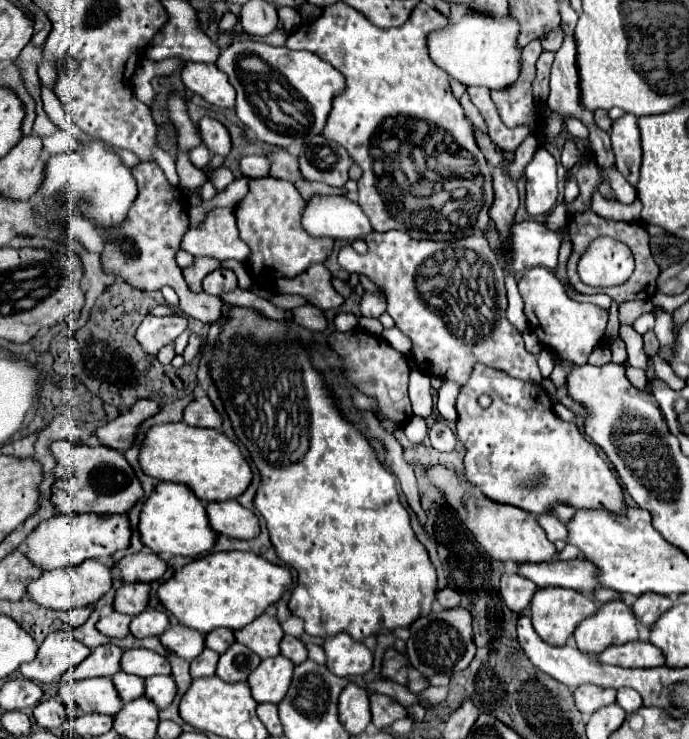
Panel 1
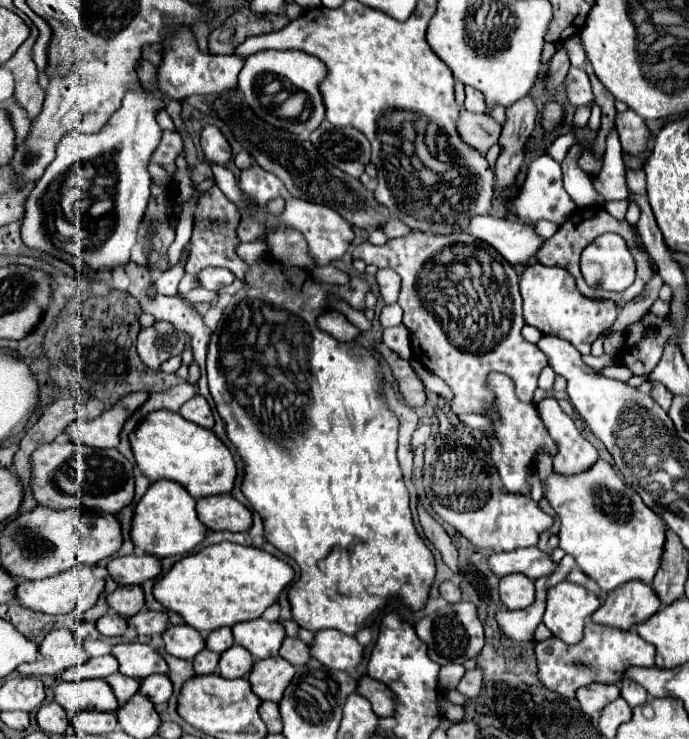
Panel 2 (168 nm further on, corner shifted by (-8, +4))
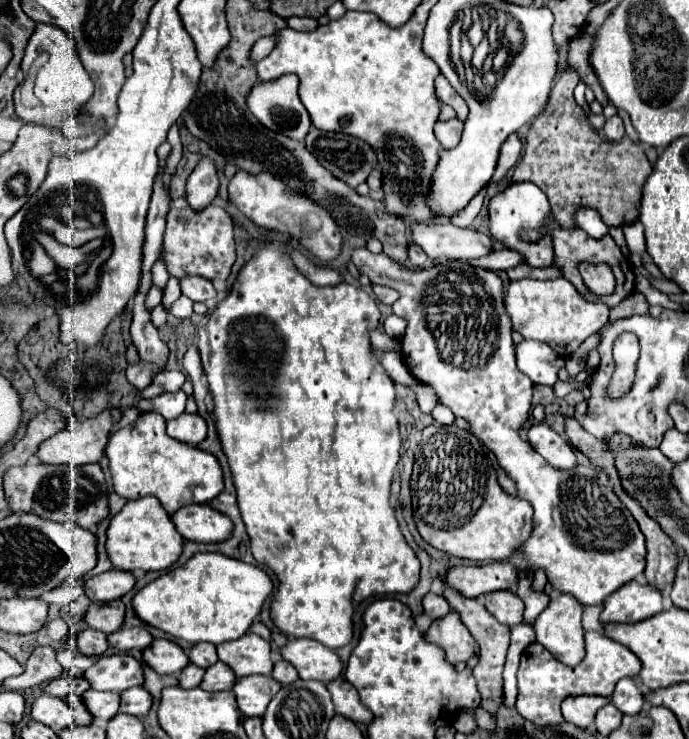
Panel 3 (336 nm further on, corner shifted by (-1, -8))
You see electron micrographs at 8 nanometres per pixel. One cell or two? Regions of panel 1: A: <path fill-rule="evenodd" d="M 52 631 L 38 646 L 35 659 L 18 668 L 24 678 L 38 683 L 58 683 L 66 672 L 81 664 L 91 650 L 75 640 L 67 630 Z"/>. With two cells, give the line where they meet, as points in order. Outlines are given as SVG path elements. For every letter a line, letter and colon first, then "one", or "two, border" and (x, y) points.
A: one

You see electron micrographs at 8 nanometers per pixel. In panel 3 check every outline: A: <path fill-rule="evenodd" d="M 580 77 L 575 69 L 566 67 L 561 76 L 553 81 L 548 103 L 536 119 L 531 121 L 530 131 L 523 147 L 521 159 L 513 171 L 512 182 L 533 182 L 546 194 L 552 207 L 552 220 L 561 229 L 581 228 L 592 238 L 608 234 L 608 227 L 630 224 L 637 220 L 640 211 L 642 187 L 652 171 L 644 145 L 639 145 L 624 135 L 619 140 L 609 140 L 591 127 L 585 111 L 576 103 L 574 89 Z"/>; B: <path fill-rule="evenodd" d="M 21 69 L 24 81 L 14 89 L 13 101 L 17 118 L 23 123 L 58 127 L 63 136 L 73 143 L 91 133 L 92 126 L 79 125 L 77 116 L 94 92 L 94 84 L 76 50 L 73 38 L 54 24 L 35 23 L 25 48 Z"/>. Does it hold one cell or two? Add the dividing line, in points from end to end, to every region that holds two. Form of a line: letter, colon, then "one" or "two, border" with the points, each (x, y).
A: two, border (575, 226), (573, 215), (581, 205), (592, 208), (608, 226)
B: one

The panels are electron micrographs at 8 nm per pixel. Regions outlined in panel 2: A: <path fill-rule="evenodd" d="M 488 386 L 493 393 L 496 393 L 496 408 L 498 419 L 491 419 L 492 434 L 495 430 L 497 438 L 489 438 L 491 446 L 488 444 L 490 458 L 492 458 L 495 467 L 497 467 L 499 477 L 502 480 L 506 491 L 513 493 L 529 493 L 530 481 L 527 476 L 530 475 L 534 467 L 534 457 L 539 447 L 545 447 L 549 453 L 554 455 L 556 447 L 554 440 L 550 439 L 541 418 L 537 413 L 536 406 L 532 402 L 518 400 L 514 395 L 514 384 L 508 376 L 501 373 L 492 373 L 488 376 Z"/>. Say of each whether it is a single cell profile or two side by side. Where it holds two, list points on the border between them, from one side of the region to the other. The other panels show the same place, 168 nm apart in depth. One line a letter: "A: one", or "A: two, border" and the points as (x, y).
A: one

